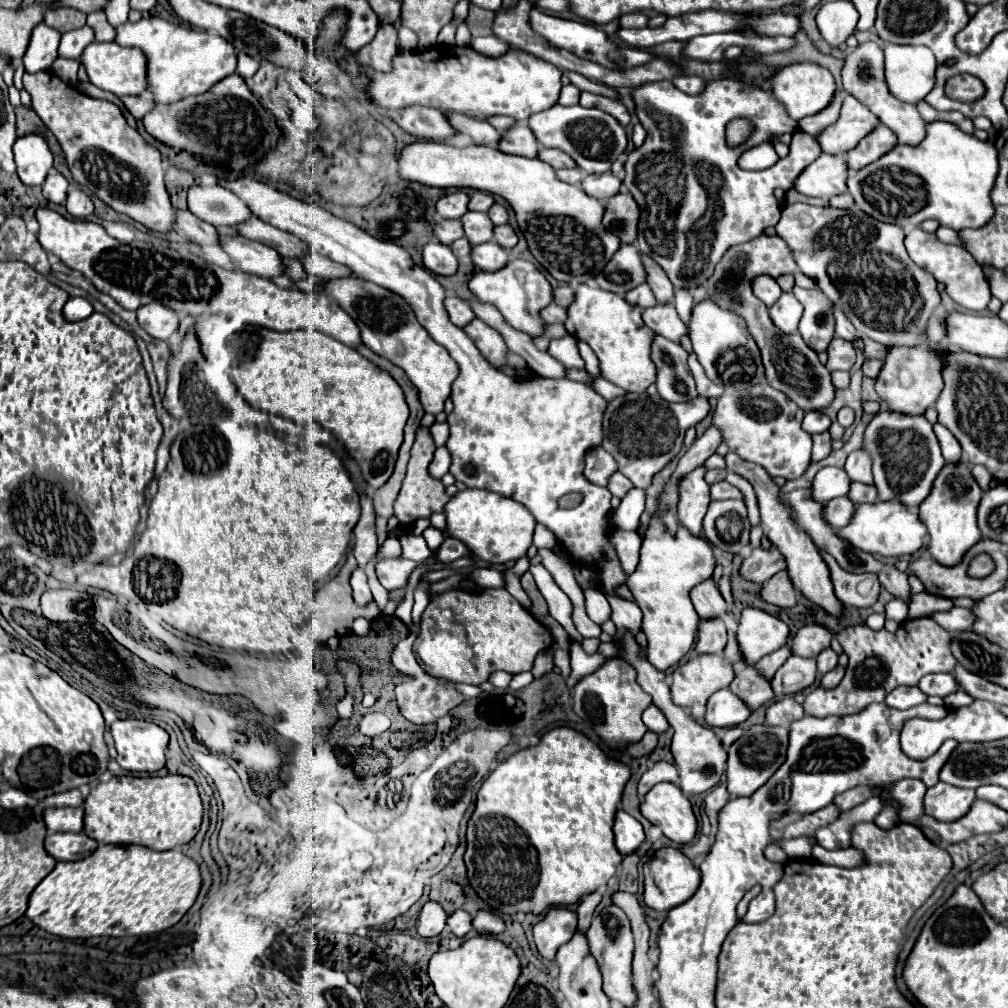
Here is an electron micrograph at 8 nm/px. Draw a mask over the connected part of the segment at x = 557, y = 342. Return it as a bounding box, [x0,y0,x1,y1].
[548,337,584,369]

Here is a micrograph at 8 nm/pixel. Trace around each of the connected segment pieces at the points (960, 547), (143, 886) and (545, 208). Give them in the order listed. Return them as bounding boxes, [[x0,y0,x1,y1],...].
[[920,461,982,567],[26,845,200,937],[398,141,620,283]]

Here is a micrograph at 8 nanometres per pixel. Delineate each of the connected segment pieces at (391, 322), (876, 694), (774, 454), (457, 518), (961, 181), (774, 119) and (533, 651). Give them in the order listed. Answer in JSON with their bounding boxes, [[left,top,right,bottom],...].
[[324,279,458,415],[804,617,958,717],[712,383,812,479],[444,489,536,565],[848,121,998,231],[622,79,820,291],[414,587,552,685]]

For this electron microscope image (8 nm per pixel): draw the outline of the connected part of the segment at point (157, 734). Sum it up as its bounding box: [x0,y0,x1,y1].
[110,719,168,773]

